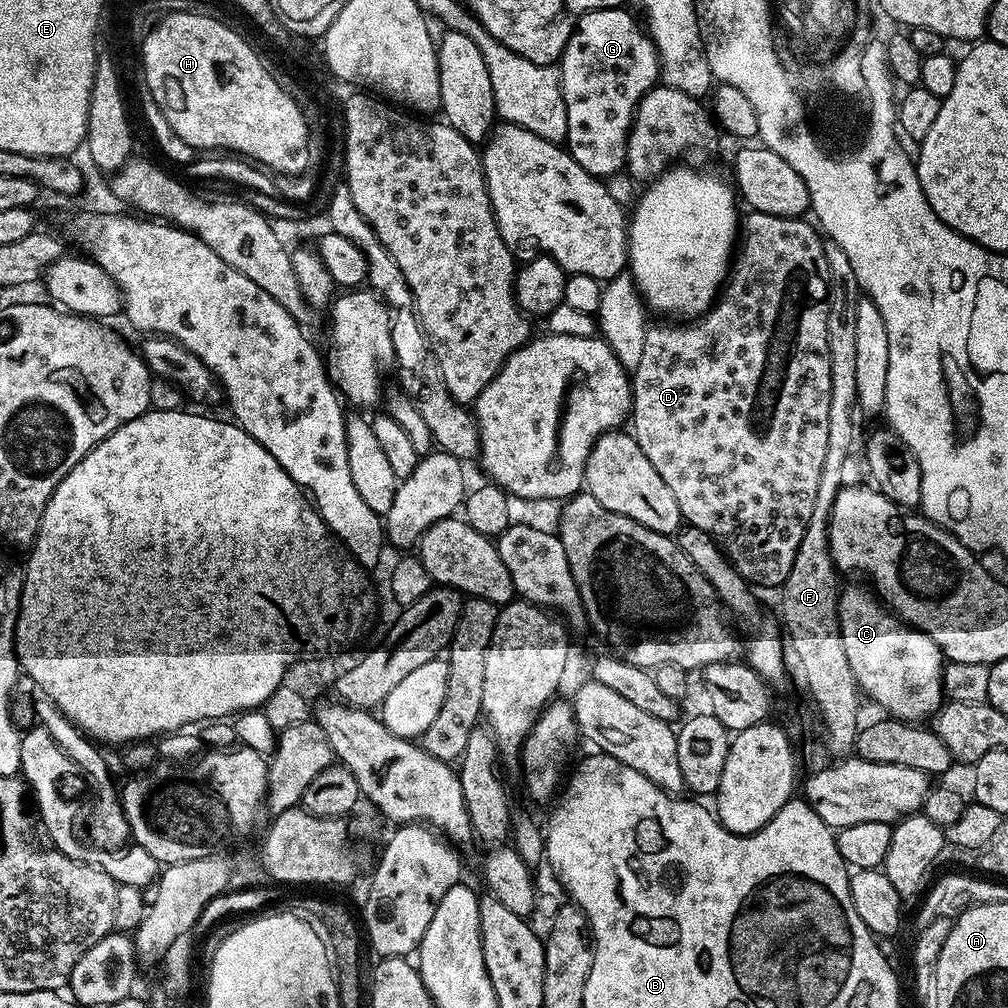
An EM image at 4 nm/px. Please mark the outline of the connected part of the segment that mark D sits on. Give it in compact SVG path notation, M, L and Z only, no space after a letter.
M749 211L749 212L748 212L748 213L747 213L747 215L748 215L748 217L746 217L746 218L745 218L745 220L744 220L744 217L743 217L743 219L741 219L741 220L740 220L740 221L739 221L739 224L738 224L738 251L737 251L737 252L736 252L736 253L735 253L735 256L734 256L734 259L733 259L733 261L732 261L732 263L731 263L731 265L730 265L730 271L729 271L729 274L728 274L728 278L727 278L727 281L726 281L726 283L725 283L725 284L724 284L724 285L723 285L723 287L721 287L721 289L720 289L720 291L719 291L719 293L718 293L718 295L717 295L717 297L716 297L716 303L715 303L715 304L713 304L713 305L712 305L712 307L711 307L711 308L709 308L709 309L708 309L708 311L707 311L707 312L705 312L705 313L704 313L704 315L703 315L703 316L698 316L698 317L695 317L695 318L692 318L692 319L689 319L689 320L688 320L688 321L687 321L687 322L668 322L668 323L672 323L672 324L656 324L656 323L653 323L653 324L652 324L652 325L651 325L651 327L649 327L649 329L648 329L648 333L647 333L647 334L646 334L646 343L645 343L645 344L644 344L644 346L643 346L643 349L642 349L642 359L640 359L640 361L639 361L639 362L638 362L638 366L637 366L637 367L636 367L636 368L633 368L633 369L631 369L631 372L630 372L630 379L631 379L631 382L632 382L632 414L631 414L631 417L630 417L630 425L631 425L631 424L632 424L632 428L631 428L631 427L630 427L630 434L631 434L631 435L632 435L632 436L633 436L633 438L634 438L634 439L636 439L636 441L637 441L637 442L638 442L638 446L642 446L642 454L646 454L646 458L650 458L650 466L654 466L654 470L658 470L658 474L659 474L659 475L660 475L660 477L662 477L662 482L666 482L666 486L670 486L670 491L672 491L672 492L673 492L673 493L674 493L674 502L678 502L678 510L679 510L679 511L680 511L680 514L681 514L681 517L683 517L683 519L684 519L684 520L685 520L685 521L687 521L687 523L688 523L688 524L689 524L689 525L691 525L691 527L693 527L693 528L697 528L697 529L698 529L698 530L706 530L706 534L710 534L710 535L711 535L711 536L712 536L712 539L713 539L713 540L715 540L715 541L716 541L716 543L717 543L717 544L719 544L719 545L720 545L720 547L721 547L721 548L723 548L723 549L724 549L724 554L725 554L725 556L727 556L727 557L728 557L728 559L729 559L729 560L731 560L731 561L732 561L732 565L734 565L734 566L735 566L735 568L736 568L736 569L737 569L737 570L739 570L739 571L740 571L740 575L741 575L741 576L743 576L743 577L744 577L744 579L745 579L745 580L747 580L747 581L748 581L748 583L749 583L749 585L752 585L752 586L757 586L757 585L756 585L756 584L761 584L761 586L762 586L762 587L764 587L764 588L773 588L773 590L776 590L776 589L779 589L779 588L780 588L780 587L781 587L781 586L782 586L782 585L783 585L783 584L784 584L784 583L785 583L785 582L786 582L786 578L787 578L787 577L788 577L788 575L789 575L789 574L790 574L790 566L794 566L794 554L798 554L798 546L802 546L802 534L806 534L806 522L810 522L810 514L814 514L814 497L816 497L816 496L817 496L817 495L818 495L818 482L819 482L819 480L821 480L821 478L822 478L822 462L826 462L826 434L827 434L827 432L829 432L829 430L830 430L830 350L829 350L829 349L828 349L828 347L827 347L827 346L826 346L826 318L827 318L827 317L828 317L828 267L827 267L827 266L826 266L826 258L825 258L825 257L824 257L824 240L823 240L823 239L822 239L822 236L821 236L821 233L820 233L820 232L819 232L819 231L817 231L817 229L816 229L816 228L815 228L815 227L813 227L813 225L812 225L812 224L811 224L811 223L809 223L809 224L810 224L810 225L808 225L808 224L807 224L807 222L806 222L806 221L807 221L807 219L804 219L804 218L797 218L797 217L795 217L795 216L775 216L775 215L774 215L774 214L762 214L762 213L761 213L761 212L753 212L753 211Z

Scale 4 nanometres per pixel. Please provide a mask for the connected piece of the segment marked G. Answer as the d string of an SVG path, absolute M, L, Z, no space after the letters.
M627 7L618 8L596 8L592 12L584 12L577 20L570 38L566 42L564 52L560 55L558 67L560 70L562 98L565 100L566 108L566 130L568 131L566 139L566 151L572 155L574 162L582 166L591 176L597 178L607 178L621 171L624 168L624 155L626 154L626 141L628 140L628 129L632 127L632 116L636 113L636 108L640 104L640 99L651 89L657 87L660 80L660 56L656 52L656 45L652 43L652 37L647 31L631 16L626 10Z

